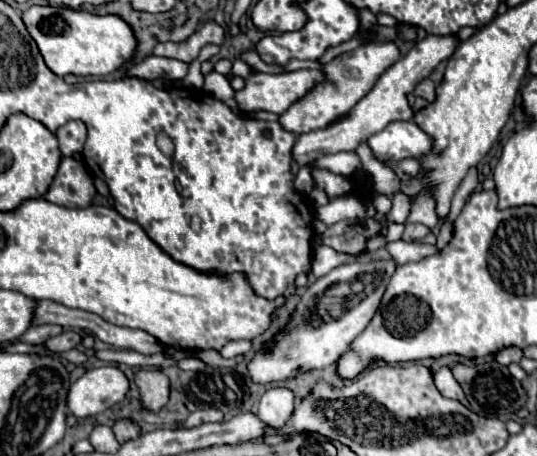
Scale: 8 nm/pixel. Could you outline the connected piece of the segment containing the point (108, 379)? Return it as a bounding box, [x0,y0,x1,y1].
[67,367,129,417]

